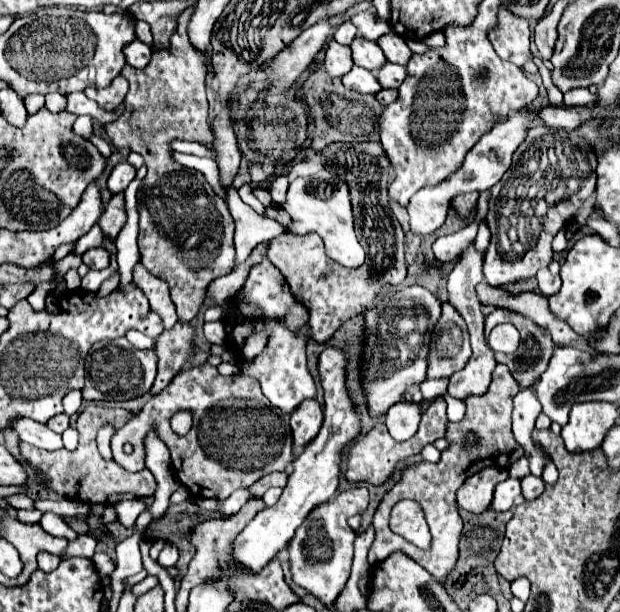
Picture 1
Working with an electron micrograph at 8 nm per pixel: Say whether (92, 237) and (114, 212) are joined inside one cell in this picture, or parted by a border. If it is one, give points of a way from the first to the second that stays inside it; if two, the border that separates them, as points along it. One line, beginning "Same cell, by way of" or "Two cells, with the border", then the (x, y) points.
Two cells, with the border (98, 223), (99, 228), (102, 228), (102, 235), (104, 236), (104, 239), (106, 241), (112, 241), (112, 243), (115, 243)

